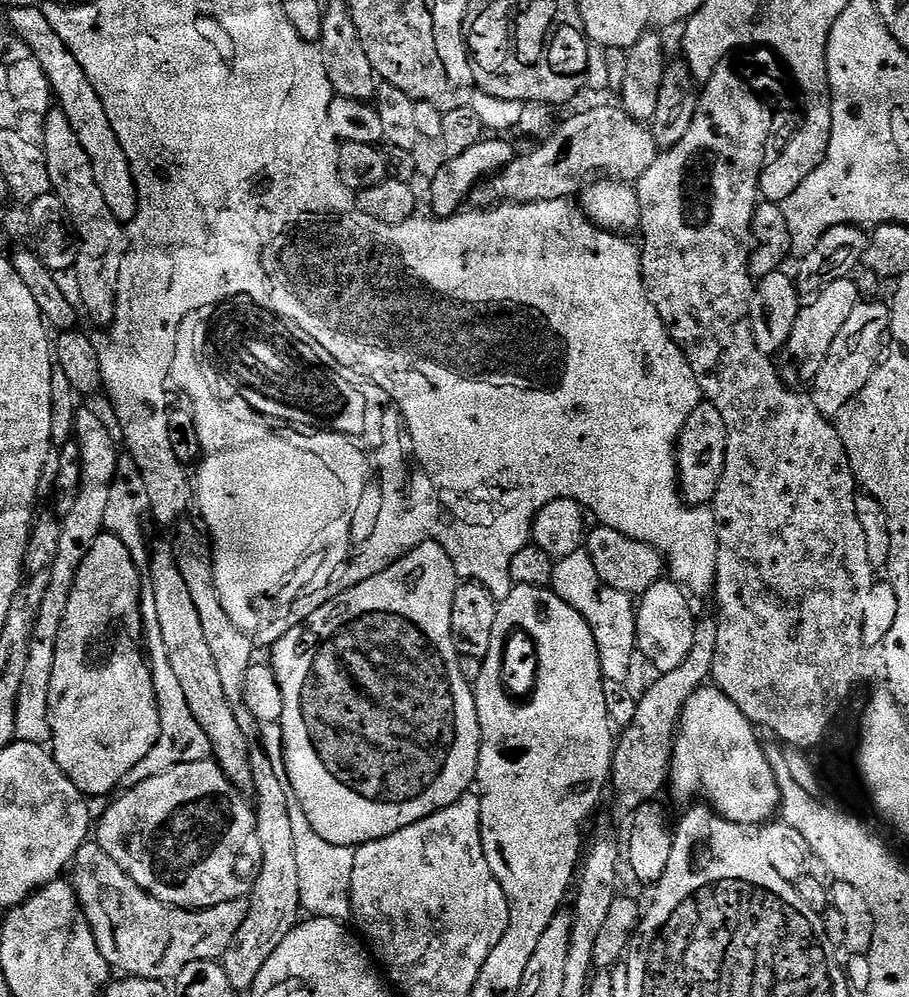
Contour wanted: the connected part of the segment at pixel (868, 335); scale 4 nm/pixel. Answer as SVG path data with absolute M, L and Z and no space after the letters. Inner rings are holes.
M865 299L858 306L854 306L850 318L838 333L838 338L834 338L834 346L830 346L830 354L826 354L826 362L822 362L822 370L818 370L814 381L814 399L824 416L839 417L842 409L876 373L886 348L886 337L892 327L892 309L887 303L884 304Z

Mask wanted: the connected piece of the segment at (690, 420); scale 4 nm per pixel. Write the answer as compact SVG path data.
M702 402L692 409L680 432L680 442L676 450L680 491L685 504L708 506L715 501L716 492L722 482L722 470L726 466L726 446L728 426L715 405Z

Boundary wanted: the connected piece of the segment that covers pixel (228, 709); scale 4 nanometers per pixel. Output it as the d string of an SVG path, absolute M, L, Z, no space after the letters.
M160 540L157 544L155 541L150 552L150 582L154 586L154 606L158 610L158 622L162 622L166 654L170 654L174 672L178 674L178 680L186 690L186 700L190 702L190 710L198 726L202 726L202 730L206 730L206 738L210 738L211 759L216 761L217 766L237 788L244 790L254 778L254 770L250 766L254 744L244 733L242 726L238 726L237 705L226 698L226 690L222 687L222 678L214 662L214 653L206 643L206 634L202 630L202 618L198 618L198 606L194 606L186 578L182 578L177 549L173 545L172 548L166 541Z

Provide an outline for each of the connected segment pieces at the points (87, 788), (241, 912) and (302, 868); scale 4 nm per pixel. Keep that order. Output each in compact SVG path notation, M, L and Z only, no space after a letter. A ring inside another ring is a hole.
M107 530L101 532L98 538L94 538L94 546L90 546L86 558L82 558L82 566L78 566L78 574L74 578L74 586L70 590L70 602L66 602L66 614L62 614L62 630L58 630L58 650L54 652L54 674L50 676L50 730L52 731L50 751L53 758L58 762L60 769L66 774L66 778L70 778L70 782L74 782L74 786L78 786L78 790L89 798L104 796L107 792L112 791L112 793L115 793L124 784L126 774L130 774L130 770L134 770L134 766L138 766L138 762L142 762L142 758L146 758L146 754L150 754L150 750L160 737L160 708L156 705L152 669L146 663L145 653L141 649L139 652L136 649L135 642L132 641L132 636L139 637L142 632L140 622L140 586L142 577L140 577L140 572L141 569L134 562L130 550L126 550L126 542L122 542L122 538L115 536L113 532ZM119 620L124 620L124 628L129 633L124 632L117 638L116 645L112 648L112 653L104 660L104 665L95 664L92 661L92 647L95 646L96 639L111 624L116 624Z
M85 842L76 851L70 868L70 883L84 908L86 918L94 930L102 958L117 973L175 981L183 968L199 960L220 960L226 954L234 934L246 922L247 899L222 902L213 908L175 908L154 898L102 846Z
M294 802L290 806L290 818L294 822L294 850L298 854L298 890L301 909L312 918L321 916L327 920L351 921L356 848L326 842L326 838L322 838L322 834L318 834L314 826L310 826L310 818L306 818L306 810L302 810L299 802Z

